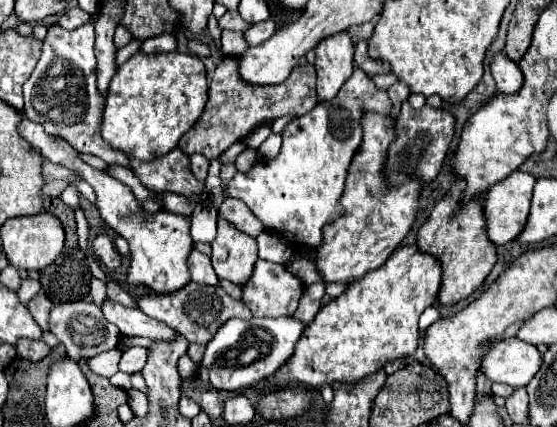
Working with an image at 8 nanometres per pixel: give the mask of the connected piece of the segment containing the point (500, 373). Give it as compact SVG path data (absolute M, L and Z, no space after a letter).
M513 337L489 343L489 351L479 363L479 373L483 373L491 383L525 387L539 367L541 353L537 347Z

